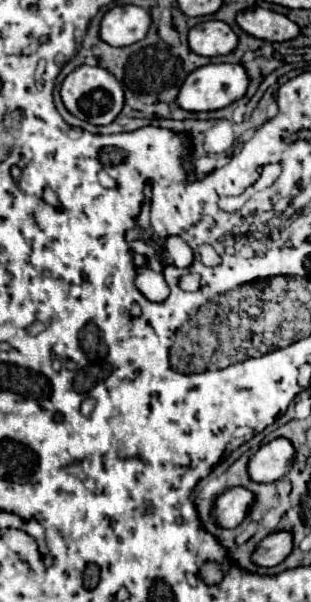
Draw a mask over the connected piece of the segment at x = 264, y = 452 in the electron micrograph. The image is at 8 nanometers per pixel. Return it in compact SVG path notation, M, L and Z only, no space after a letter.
M275 438L261 446L249 462L249 476L255 482L275 482L291 470L295 460L295 448L287 438Z

